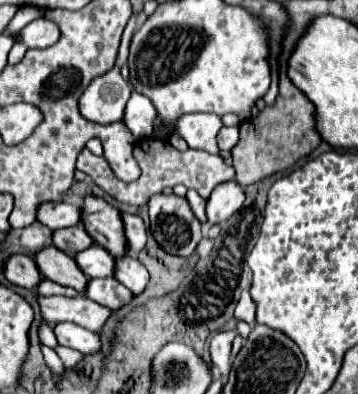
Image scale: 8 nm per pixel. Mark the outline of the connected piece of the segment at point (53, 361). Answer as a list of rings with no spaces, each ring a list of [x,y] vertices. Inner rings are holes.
[[[41,345],[41,351],[43,351],[43,357],[45,357],[45,363],[47,363],[51,369],[55,369],[55,373],[61,375],[61,371],[63,371],[63,363],[61,363],[59,355],[57,355],[53,349],[49,349],[47,345]]]

